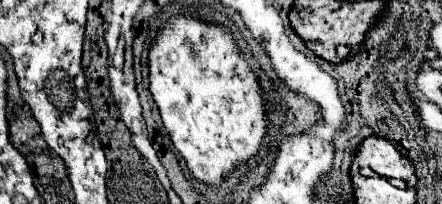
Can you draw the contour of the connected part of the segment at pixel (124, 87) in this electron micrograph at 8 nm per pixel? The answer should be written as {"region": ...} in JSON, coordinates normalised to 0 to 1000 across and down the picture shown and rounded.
{"region":[[[296,294],[283,304],[278,333],[247,328],[249,422],[256,431],[256,480],[269,520],[274,578],[296,608],[319,578],[319,510],[305,441],[305,363],[296,333]]]}

